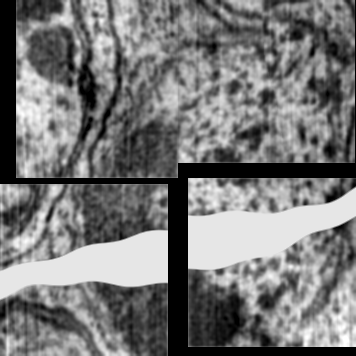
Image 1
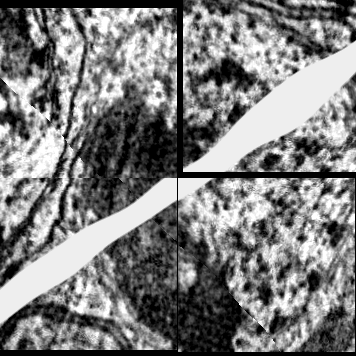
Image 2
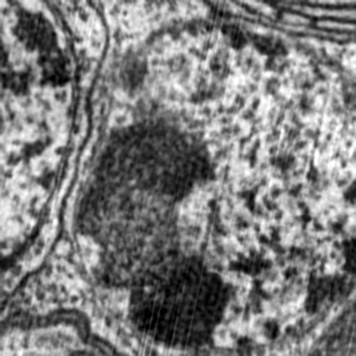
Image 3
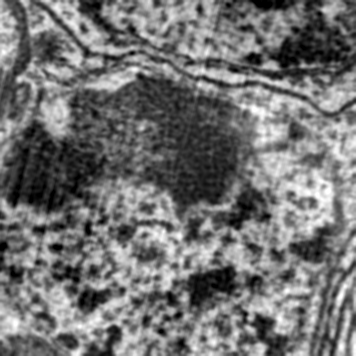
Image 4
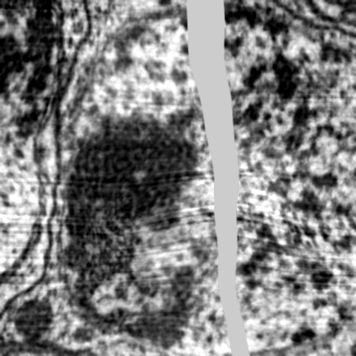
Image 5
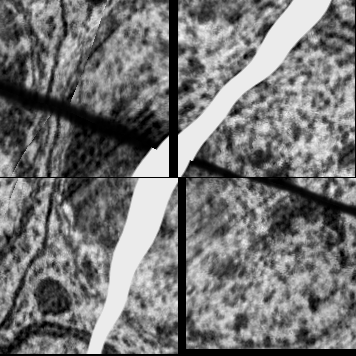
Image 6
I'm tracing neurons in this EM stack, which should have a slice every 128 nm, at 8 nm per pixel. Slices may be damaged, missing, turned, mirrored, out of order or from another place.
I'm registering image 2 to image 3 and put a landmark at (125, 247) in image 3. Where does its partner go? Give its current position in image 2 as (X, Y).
(139, 260)

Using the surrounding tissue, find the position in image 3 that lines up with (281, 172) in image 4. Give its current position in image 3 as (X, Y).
(170, 75)

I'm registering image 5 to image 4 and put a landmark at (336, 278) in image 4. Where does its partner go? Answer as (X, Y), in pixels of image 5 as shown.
(292, 13)

